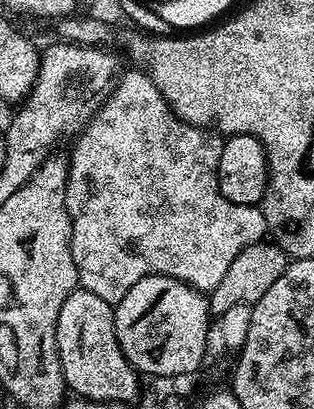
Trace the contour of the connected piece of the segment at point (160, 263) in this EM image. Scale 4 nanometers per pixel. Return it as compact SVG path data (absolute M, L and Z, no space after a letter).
M143 69L131 70L125 70L117 79L116 86L108 94L108 100L97 109L96 116L88 122L84 130L75 136L76 148L70 151L68 180L66 181L66 209L70 213L72 222L72 256L74 265L78 269L79 286L102 297L102 301L113 305L120 303L122 297L130 293L130 289L134 289L134 285L138 285L138 281L142 281L142 277L147 275L168 275L171 279L190 284L195 291L210 293L220 284L222 277L226 277L226 269L230 269L234 257L238 257L242 249L261 242L269 234L266 217L259 206L234 205L234 201L226 201L226 197L222 197L216 170L224 139L217 132L208 130L207 127L195 127L182 121L172 112L170 105L162 97L162 93L158 93L148 72Z

